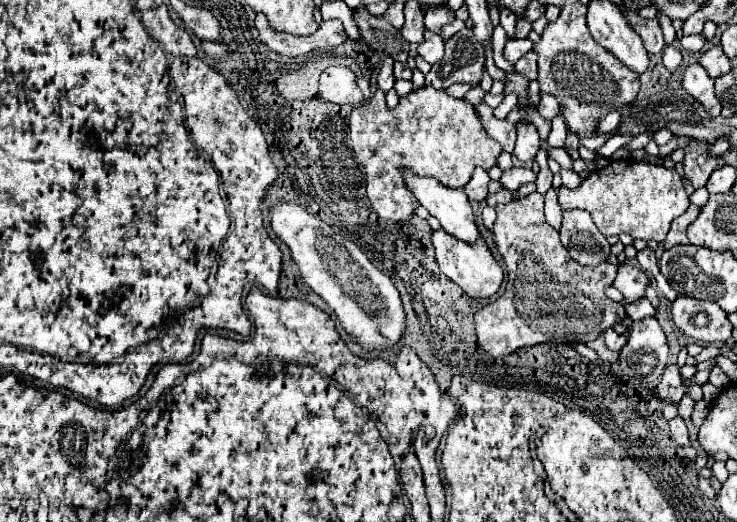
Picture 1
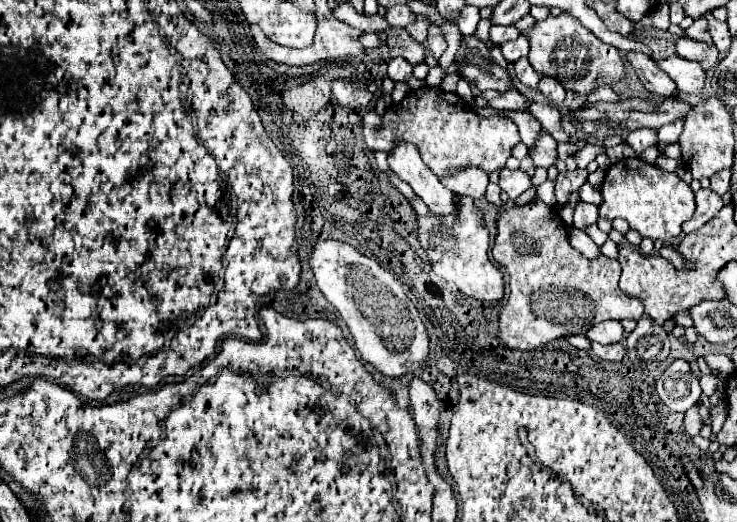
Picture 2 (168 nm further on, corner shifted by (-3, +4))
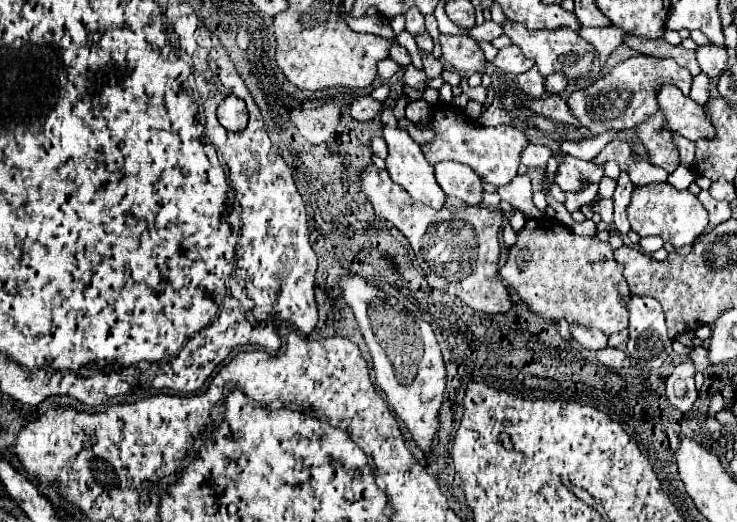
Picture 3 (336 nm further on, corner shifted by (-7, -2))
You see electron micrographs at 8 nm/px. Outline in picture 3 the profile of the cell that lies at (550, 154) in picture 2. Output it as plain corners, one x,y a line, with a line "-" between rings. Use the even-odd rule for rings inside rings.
563,153
563,161
559,163
555,173
555,183
563,191
579,191
583,177
589,183
599,183
599,179
603,177
603,167
595,165
593,161
583,161
569,153

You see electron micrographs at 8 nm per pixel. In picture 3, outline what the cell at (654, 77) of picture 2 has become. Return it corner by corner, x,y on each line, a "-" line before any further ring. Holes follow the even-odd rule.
663,85
657,93
659,111
665,115
663,129
677,131
689,141
701,137
713,137
713,127
703,115
703,107
693,99
685,97
675,85

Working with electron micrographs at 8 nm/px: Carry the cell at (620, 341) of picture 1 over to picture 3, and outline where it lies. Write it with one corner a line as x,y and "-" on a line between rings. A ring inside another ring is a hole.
571,325
571,335
575,341
579,341
585,349
591,349
591,351
599,351
599,349
605,349
609,347
607,341
609,337
601,331
595,331
595,329
589,329
589,327
581,327
581,325

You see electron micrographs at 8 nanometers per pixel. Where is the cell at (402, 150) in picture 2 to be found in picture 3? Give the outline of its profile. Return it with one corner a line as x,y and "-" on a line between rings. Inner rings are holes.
383,107
381,109
381,121
385,123
385,129
383,129
383,139
387,141
387,149
389,149
389,155
385,159
387,163
387,171
391,175
391,179
401,185
415,201
421,201
423,205
431,207
431,209
441,209
445,205
445,199
447,195
443,193
443,189
437,185
437,181
434,174
434,167
431,167
427,163
427,159
423,157
421,153
421,147
409,137
409,133
405,129
399,129
397,127
397,119
393,117
393,111
391,107

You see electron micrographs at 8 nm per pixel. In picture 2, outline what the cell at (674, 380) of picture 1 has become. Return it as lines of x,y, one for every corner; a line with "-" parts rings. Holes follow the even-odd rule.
675,359
659,377
657,393
671,411
685,413
699,401
701,387
689,369
689,363
685,359

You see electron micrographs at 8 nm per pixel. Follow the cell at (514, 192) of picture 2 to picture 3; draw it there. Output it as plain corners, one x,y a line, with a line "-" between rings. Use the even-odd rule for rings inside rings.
517,175
511,183
499,187
501,193
501,199
503,201
509,201
515,209
519,209
523,215
527,217
541,217
543,211
539,211
535,205
533,205
533,199
531,199
531,181
527,175

